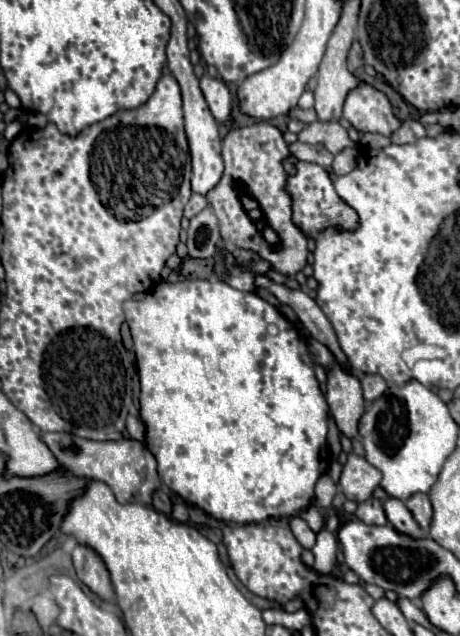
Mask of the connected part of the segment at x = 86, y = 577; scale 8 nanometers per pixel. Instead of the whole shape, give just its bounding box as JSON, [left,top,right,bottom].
[72,545,114,601]

